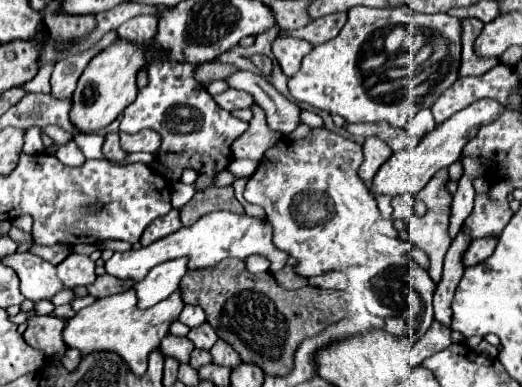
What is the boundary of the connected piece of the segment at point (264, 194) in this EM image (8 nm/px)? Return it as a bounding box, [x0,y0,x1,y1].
[244,126,403,278]

